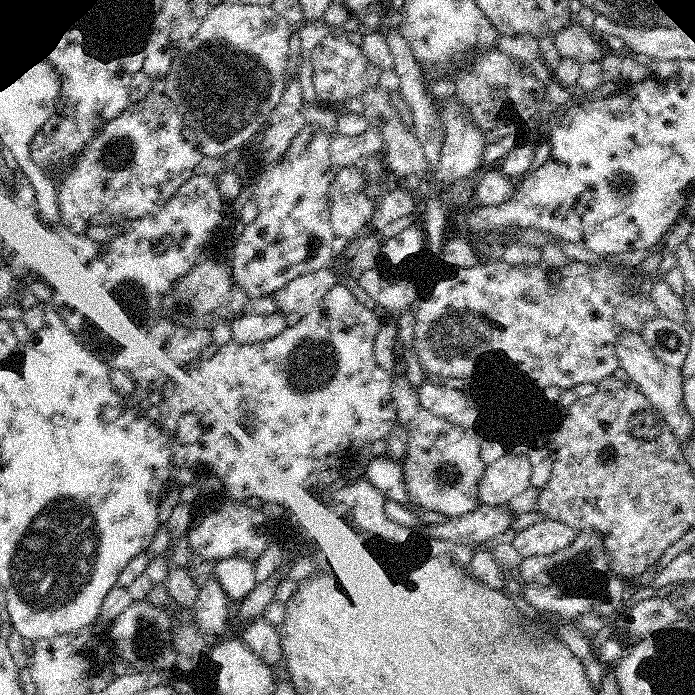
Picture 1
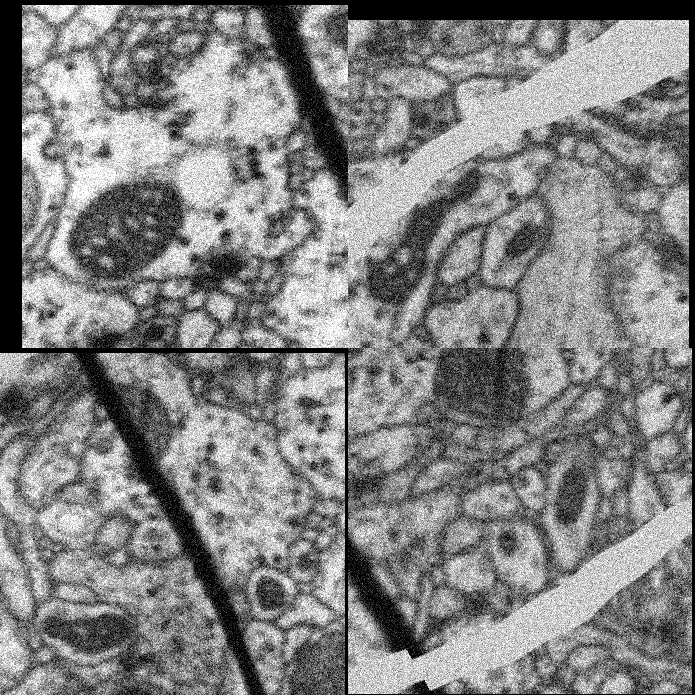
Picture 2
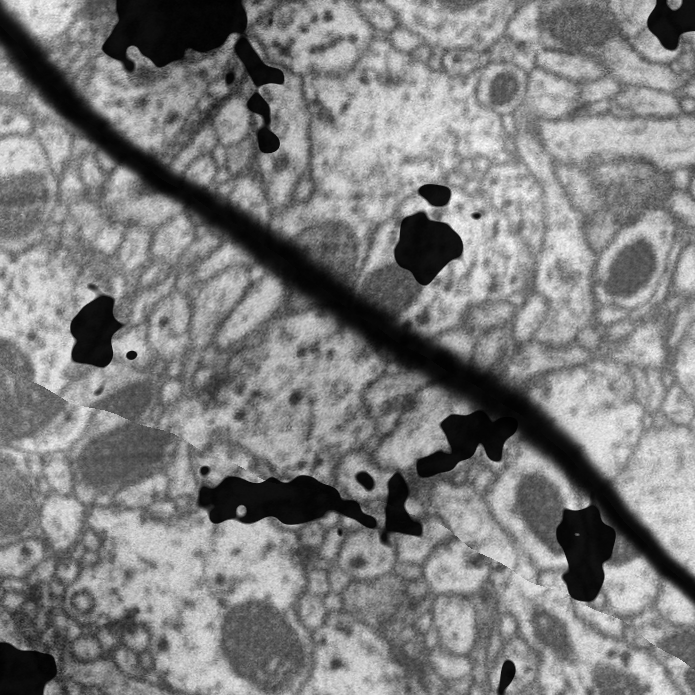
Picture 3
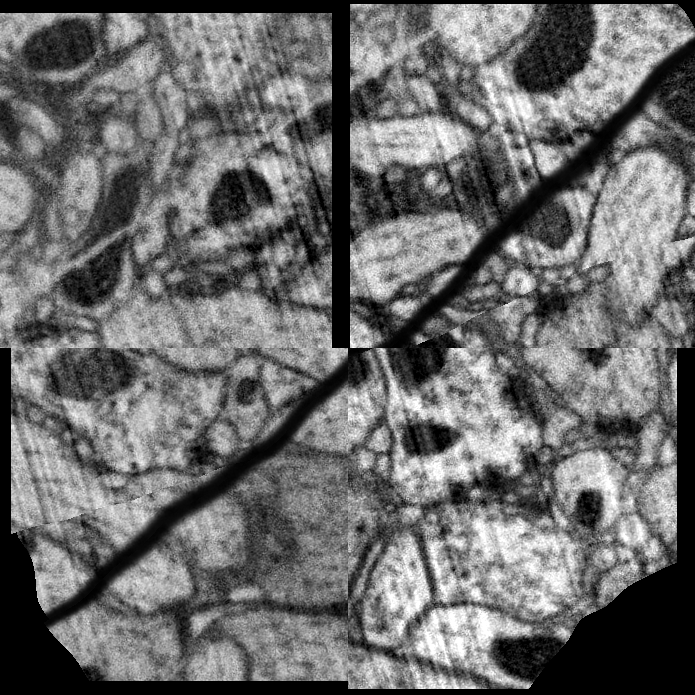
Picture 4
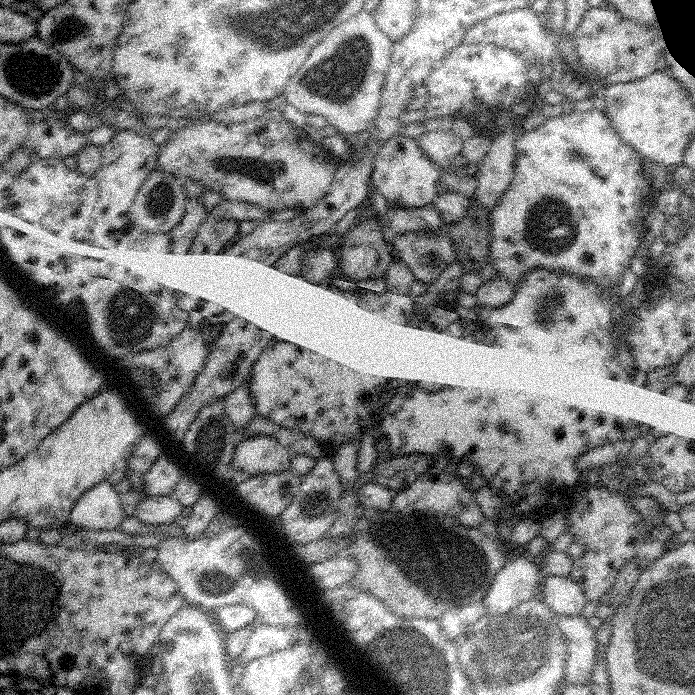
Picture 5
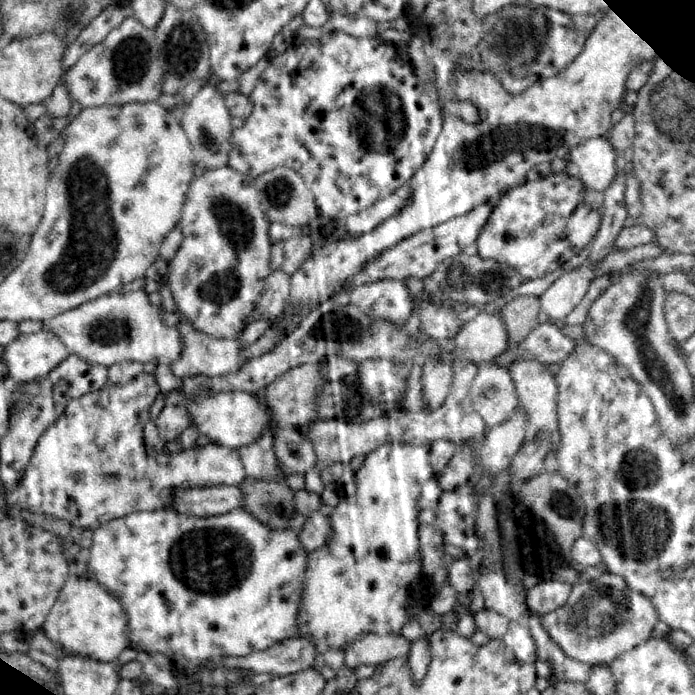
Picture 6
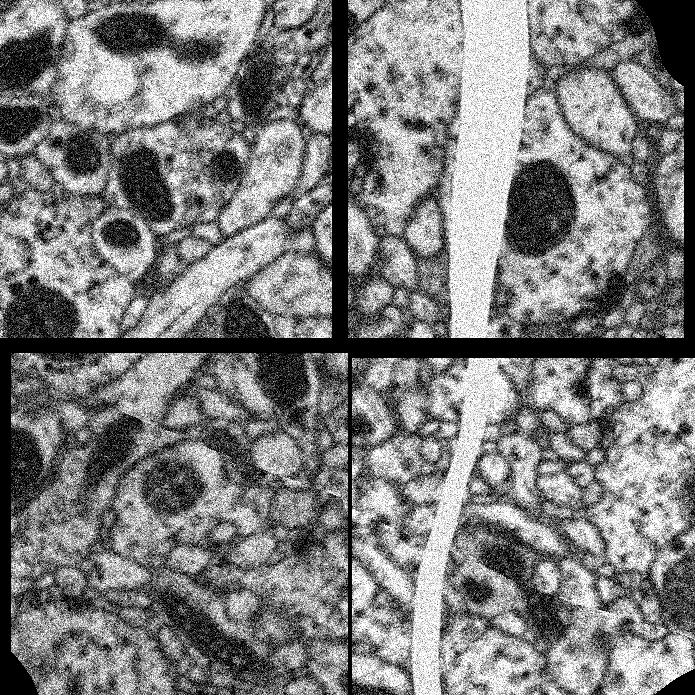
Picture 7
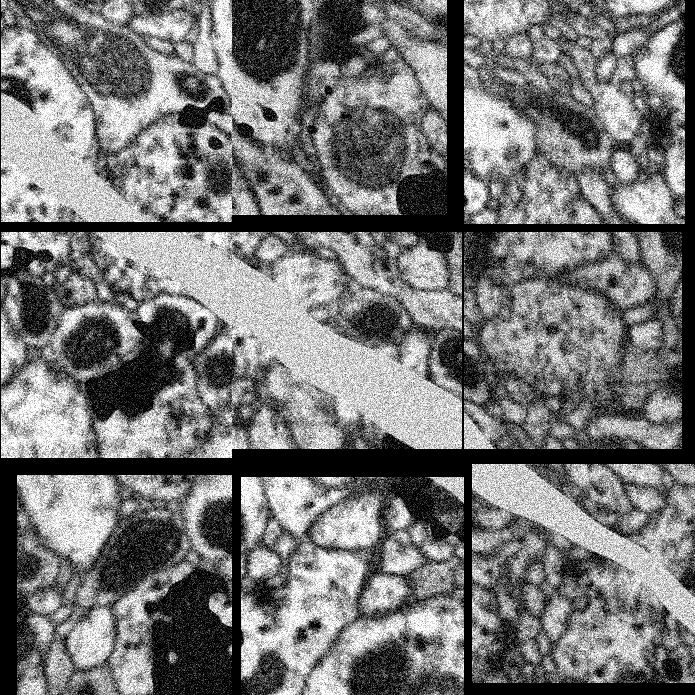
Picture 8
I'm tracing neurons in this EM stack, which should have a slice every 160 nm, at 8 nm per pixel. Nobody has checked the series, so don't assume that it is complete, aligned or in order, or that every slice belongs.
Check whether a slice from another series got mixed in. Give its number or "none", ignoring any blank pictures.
4

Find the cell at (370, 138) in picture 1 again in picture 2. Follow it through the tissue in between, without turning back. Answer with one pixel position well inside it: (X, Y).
(490, 501)

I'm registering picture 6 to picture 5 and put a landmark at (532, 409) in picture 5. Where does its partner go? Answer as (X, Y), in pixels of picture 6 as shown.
(348, 575)

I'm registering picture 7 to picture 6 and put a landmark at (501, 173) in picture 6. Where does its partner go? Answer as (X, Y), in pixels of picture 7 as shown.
(137, 465)

